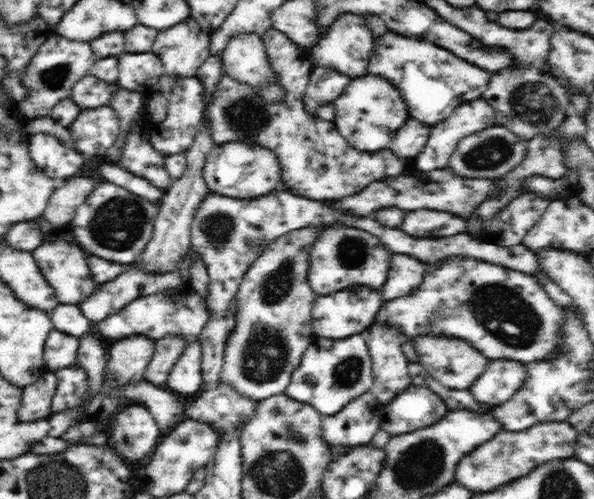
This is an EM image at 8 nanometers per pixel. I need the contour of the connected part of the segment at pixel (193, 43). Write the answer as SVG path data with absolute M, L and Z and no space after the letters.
M190 16L172 28L157 31L151 52L162 61L165 76L196 77L200 64L212 54L210 34Z

